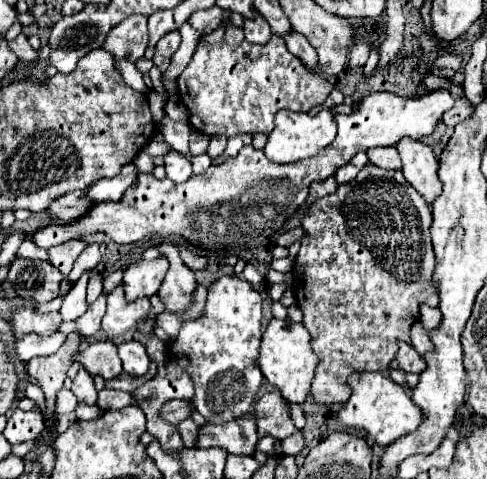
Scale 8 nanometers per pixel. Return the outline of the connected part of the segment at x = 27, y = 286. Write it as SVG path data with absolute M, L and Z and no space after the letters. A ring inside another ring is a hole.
M16 258L8 270L8 282L22 298L34 298L36 302L50 302L58 296L62 274L48 262Z

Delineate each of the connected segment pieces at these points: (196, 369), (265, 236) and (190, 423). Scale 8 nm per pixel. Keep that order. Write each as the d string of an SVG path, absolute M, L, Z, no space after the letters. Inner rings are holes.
M226 274L208 288L206 306L198 320L182 322L178 338L172 340L174 344L170 346L168 358L174 364L180 364L180 368L184 368L188 376L192 376L192 382L194 382L192 402L194 406L198 406L198 412L204 418L208 418L208 422L232 422L252 412L258 388L264 380L256 364L260 336L262 336L262 296L254 290L250 282L238 278L236 274Z
M448 90L430 92L430 94L422 96L422 98L402 98L402 96L394 94L394 92L372 92L372 94L364 96L358 102L358 106L352 108L350 114L338 114L336 116L338 134L336 134L334 142L324 146L316 156L312 156L308 160L300 160L296 164L276 164L276 162L270 162L266 158L264 150L258 150L258 148L254 148L250 144L250 146L244 146L238 152L238 156L228 158L222 164L212 164L204 174L192 176L184 184L174 184L168 178L158 180L154 174L138 172L138 182L134 184L134 188L128 190L128 194L122 200L118 200L118 202L96 202L84 214L84 218L76 218L74 224L48 224L48 226L42 226L30 236L30 240L38 248L48 250L48 248L52 248L56 244L64 244L70 238L80 238L80 236L88 236L88 234L96 234L96 232L104 232L106 236L110 236L118 244L130 244L130 242L142 240L146 234L158 234L158 236L178 234L178 236L184 236L190 244L206 248L206 250L220 252L220 250L230 248L230 254L252 250L258 244L262 244L264 240L270 240L270 238L278 236L288 226L288 220L294 218L294 214L306 202L310 182L324 180L324 178L332 176L336 172L336 168L346 164L356 152L376 148L376 146L394 146L402 136L412 136L412 138L420 140L420 138L432 134L434 126L442 118L442 114L452 106L454 106L454 98L450 96Z
M186 418L180 424L176 424L176 428L178 428L178 432L180 432L182 440L184 440L184 446L192 448L194 440L196 440L196 434L198 434L198 424L192 418Z

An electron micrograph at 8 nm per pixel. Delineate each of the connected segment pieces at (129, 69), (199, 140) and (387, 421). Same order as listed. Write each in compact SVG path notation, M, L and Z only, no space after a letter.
M118 62L116 64L118 66L118 70L120 70L120 74L122 74L122 78L124 78L124 82L128 84L128 86L132 86L136 92L144 92L144 94L150 94L150 88L144 84L144 80L142 80L142 72L132 64L132 62Z
M194 130L194 132L190 134L190 154L192 154L192 156L204 154L206 148L208 148L208 140L210 140L210 136Z
M354 372L348 378L348 388L352 390L350 400L346 400L336 414L340 424L354 430L364 430L380 446L388 446L396 438L418 428L422 410L410 400L410 392L406 392L390 376L382 372Z

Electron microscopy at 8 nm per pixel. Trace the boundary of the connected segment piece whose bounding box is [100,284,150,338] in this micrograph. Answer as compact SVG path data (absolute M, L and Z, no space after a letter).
M118 284L108 294L108 308L106 308L106 314L102 318L100 330L108 338L118 338L120 334L124 334L128 330L138 328L138 324L148 318L148 310L150 310L148 298L128 302L126 296L124 296L122 284Z

